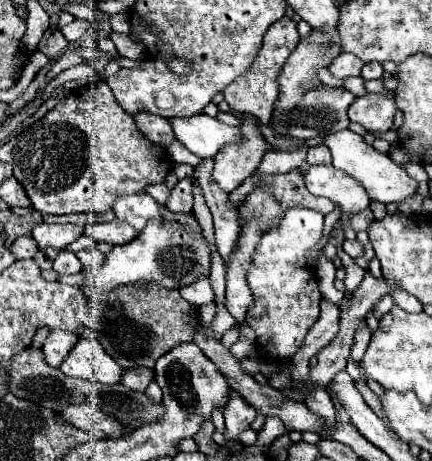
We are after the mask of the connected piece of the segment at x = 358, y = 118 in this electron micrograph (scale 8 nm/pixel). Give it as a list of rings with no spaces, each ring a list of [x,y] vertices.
[[[366,93],[356,97],[348,109],[348,117],[354,123],[360,123],[368,131],[386,133],[396,115],[396,101],[386,93]]]

